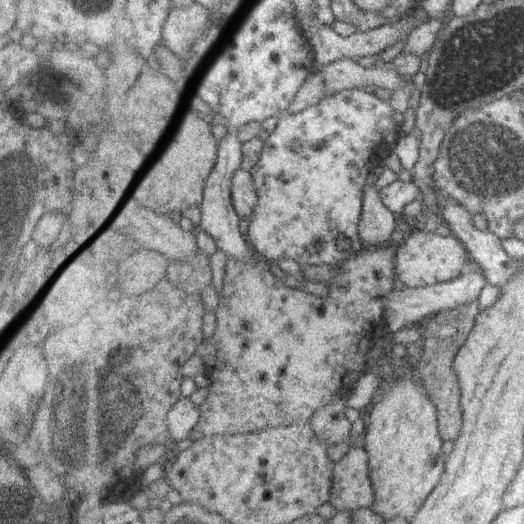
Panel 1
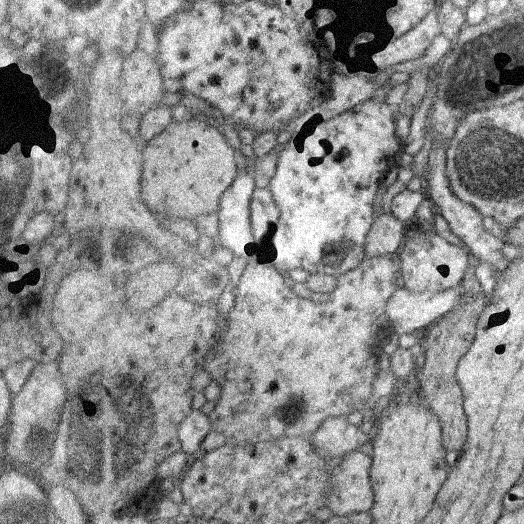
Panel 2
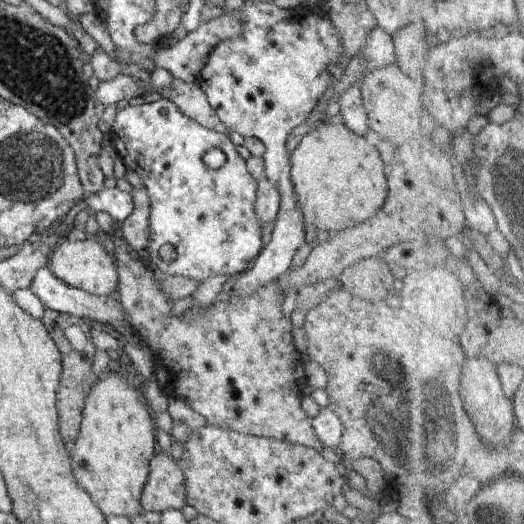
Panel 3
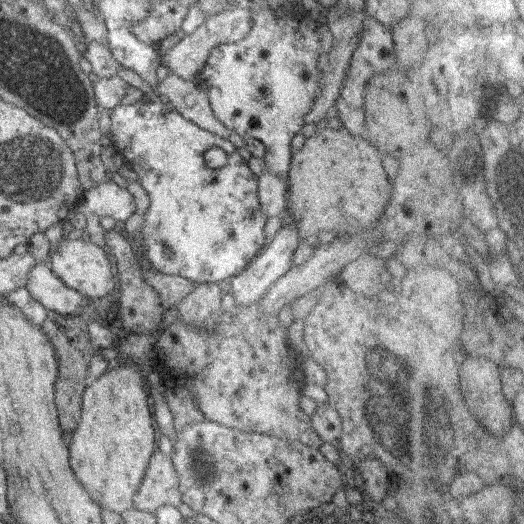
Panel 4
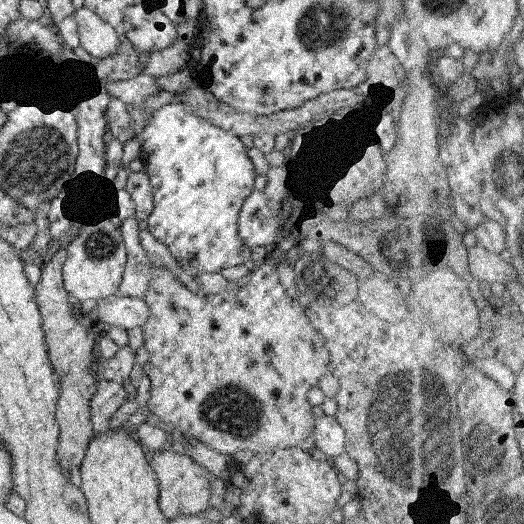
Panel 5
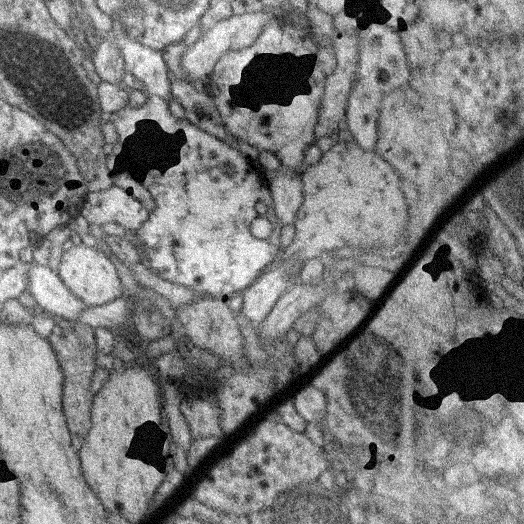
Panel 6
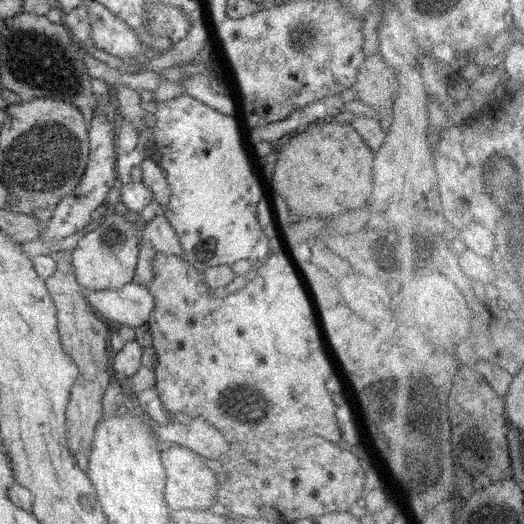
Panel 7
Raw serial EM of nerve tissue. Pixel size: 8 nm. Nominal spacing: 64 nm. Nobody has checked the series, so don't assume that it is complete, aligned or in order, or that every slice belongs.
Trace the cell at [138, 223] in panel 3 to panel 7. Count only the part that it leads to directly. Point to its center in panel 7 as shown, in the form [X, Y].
[157, 233]

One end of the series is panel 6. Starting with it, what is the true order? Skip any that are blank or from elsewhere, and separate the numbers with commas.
6, 4, 3, 1, 2, 7, 5

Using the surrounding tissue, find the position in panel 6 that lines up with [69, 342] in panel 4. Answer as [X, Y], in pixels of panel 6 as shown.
[78, 352]

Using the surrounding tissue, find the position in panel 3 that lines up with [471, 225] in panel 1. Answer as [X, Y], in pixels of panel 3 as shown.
[45, 230]

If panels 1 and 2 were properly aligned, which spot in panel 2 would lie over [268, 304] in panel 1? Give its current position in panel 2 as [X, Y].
[282, 315]

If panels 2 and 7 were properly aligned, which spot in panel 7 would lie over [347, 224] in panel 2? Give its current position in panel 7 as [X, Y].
[194, 216]

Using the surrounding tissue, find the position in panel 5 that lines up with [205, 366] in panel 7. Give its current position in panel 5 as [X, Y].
[197, 370]

